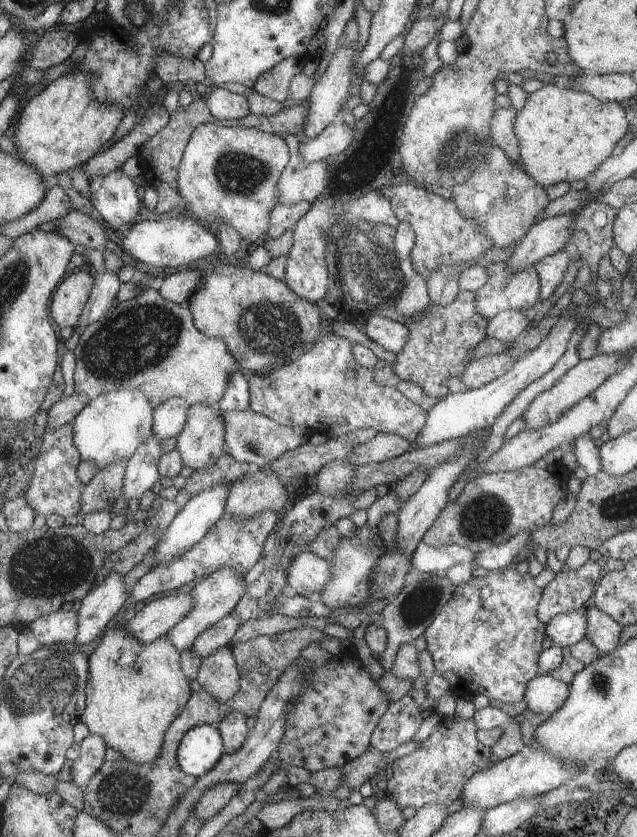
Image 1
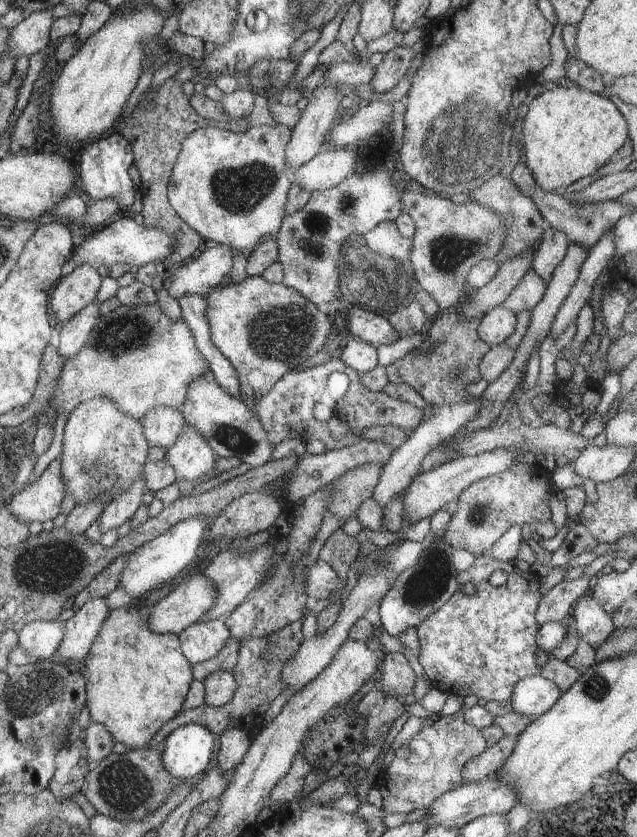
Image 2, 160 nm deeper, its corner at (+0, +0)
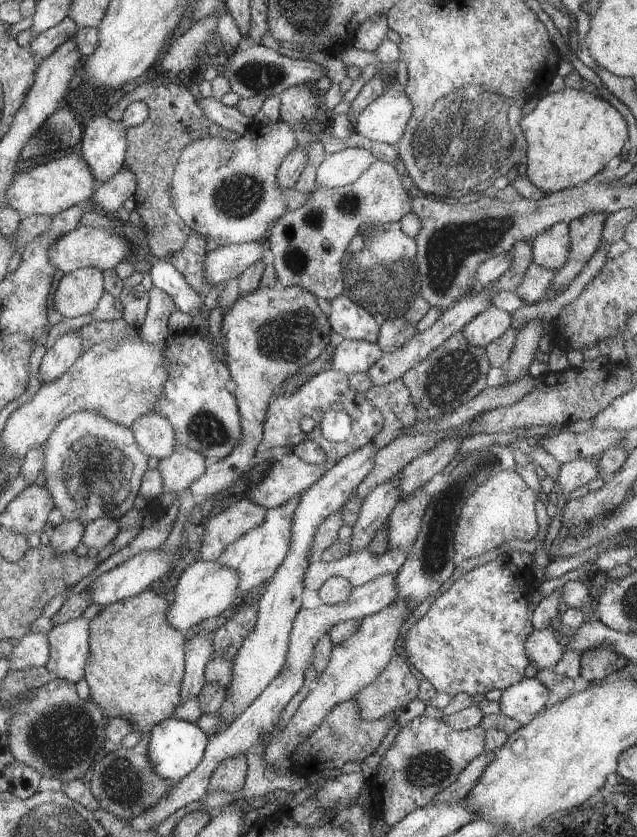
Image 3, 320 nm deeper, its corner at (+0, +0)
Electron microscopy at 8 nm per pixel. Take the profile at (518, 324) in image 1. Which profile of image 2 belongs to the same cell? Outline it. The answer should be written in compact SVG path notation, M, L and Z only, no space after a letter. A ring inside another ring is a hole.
M500 305L482 316L477 328L478 336L481 341L493 347L504 343L516 325L516 314Z

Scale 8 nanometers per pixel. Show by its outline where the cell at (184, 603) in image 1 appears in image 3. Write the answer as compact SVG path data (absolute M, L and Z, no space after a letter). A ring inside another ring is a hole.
M197 561L188 566L178 578L178 585L172 591L174 601L167 619L175 629L187 631L204 619L216 618L229 613L239 602L239 574L228 565L218 561Z

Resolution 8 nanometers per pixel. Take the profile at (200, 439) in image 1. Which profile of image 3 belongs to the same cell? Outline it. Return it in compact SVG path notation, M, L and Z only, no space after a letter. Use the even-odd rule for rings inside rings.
M176 445L172 456L158 462L158 472L163 480L163 492L180 494L205 473L206 456L190 447Z

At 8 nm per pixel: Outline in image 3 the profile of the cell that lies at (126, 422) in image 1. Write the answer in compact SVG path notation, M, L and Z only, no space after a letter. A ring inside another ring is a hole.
M78 411L54 428L43 446L43 455L45 487L53 496L54 506L62 512L64 521L78 519L87 525L100 517L118 519L139 503L138 491L144 482L145 472L149 470L148 457L138 446L132 428L126 428L92 411Z

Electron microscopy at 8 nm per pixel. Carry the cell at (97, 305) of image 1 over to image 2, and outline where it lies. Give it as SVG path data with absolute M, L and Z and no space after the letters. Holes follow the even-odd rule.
M95 302L78 311L68 322L63 324L63 329L58 333L58 354L65 360L73 359L86 344L96 319L100 316L100 305Z

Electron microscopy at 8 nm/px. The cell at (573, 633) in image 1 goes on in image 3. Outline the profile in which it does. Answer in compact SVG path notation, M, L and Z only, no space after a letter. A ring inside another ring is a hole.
M534 629L527 636L525 653L538 670L552 670L564 654L564 648L553 632L550 629Z

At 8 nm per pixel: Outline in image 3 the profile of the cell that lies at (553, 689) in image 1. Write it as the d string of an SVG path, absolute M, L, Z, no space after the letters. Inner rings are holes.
M524 677L501 692L499 712L525 725L548 705L549 696L549 690L538 679Z

